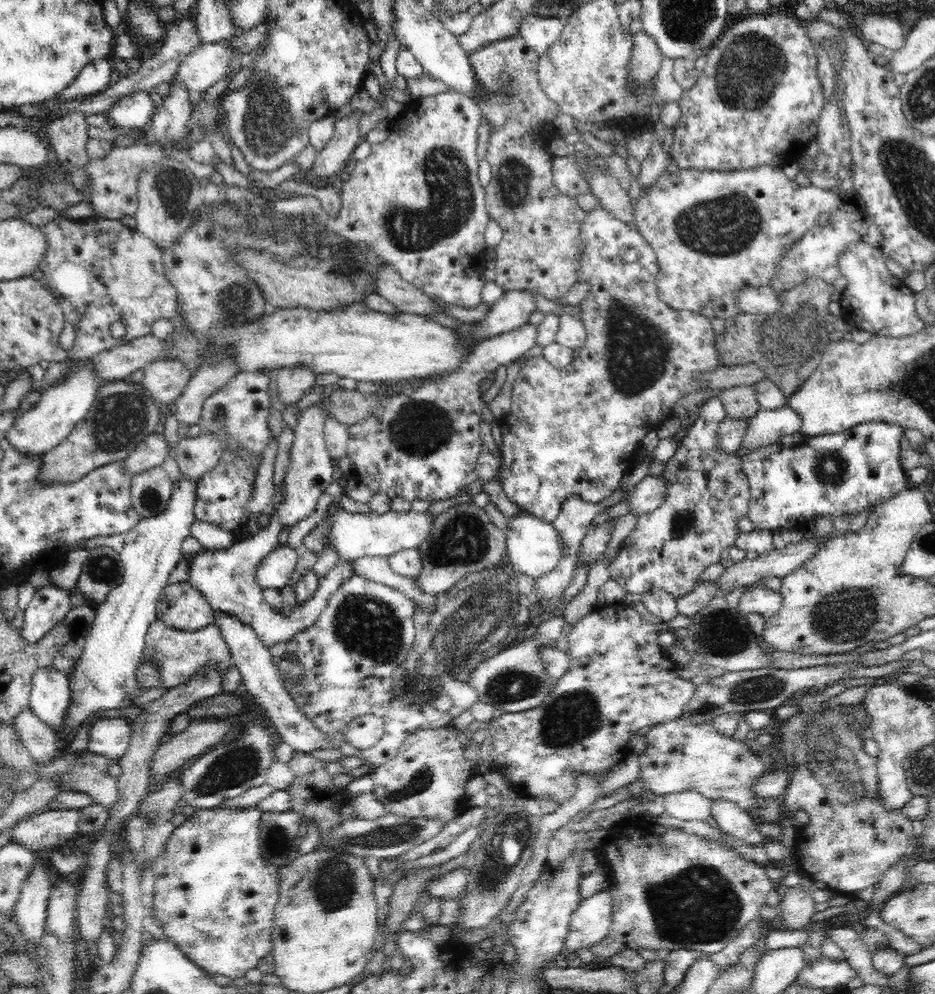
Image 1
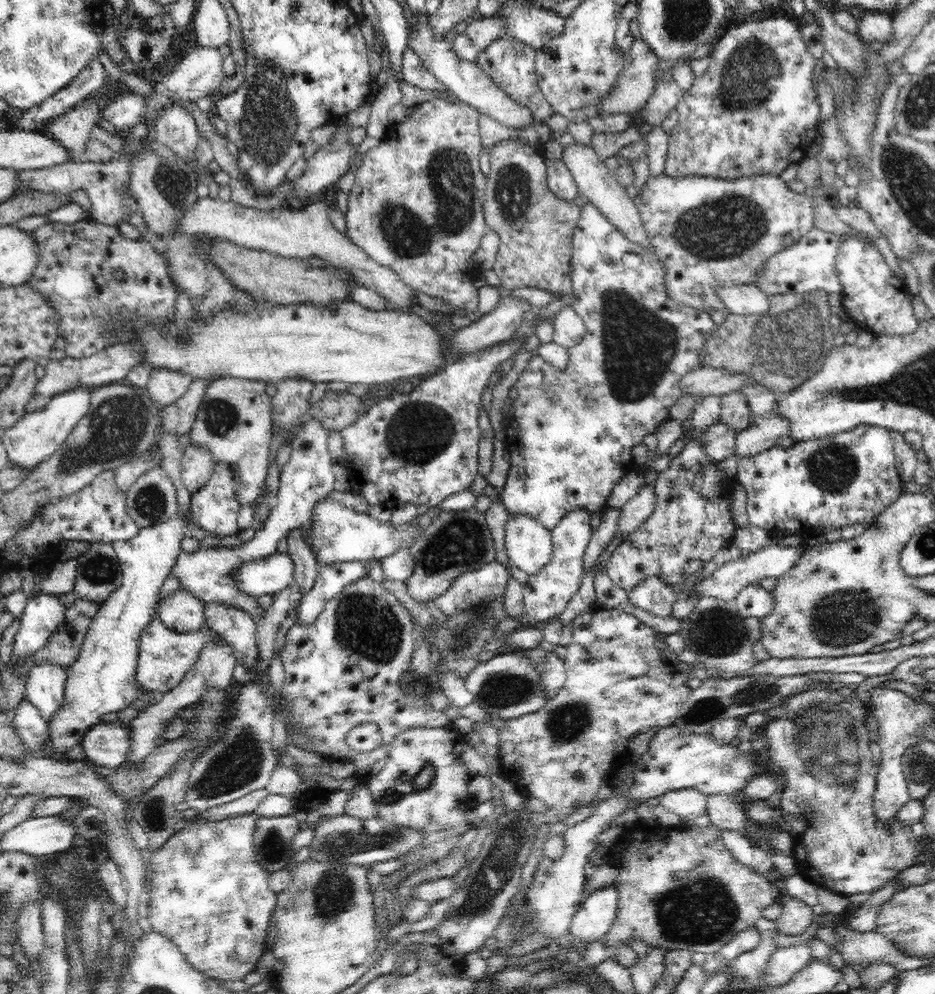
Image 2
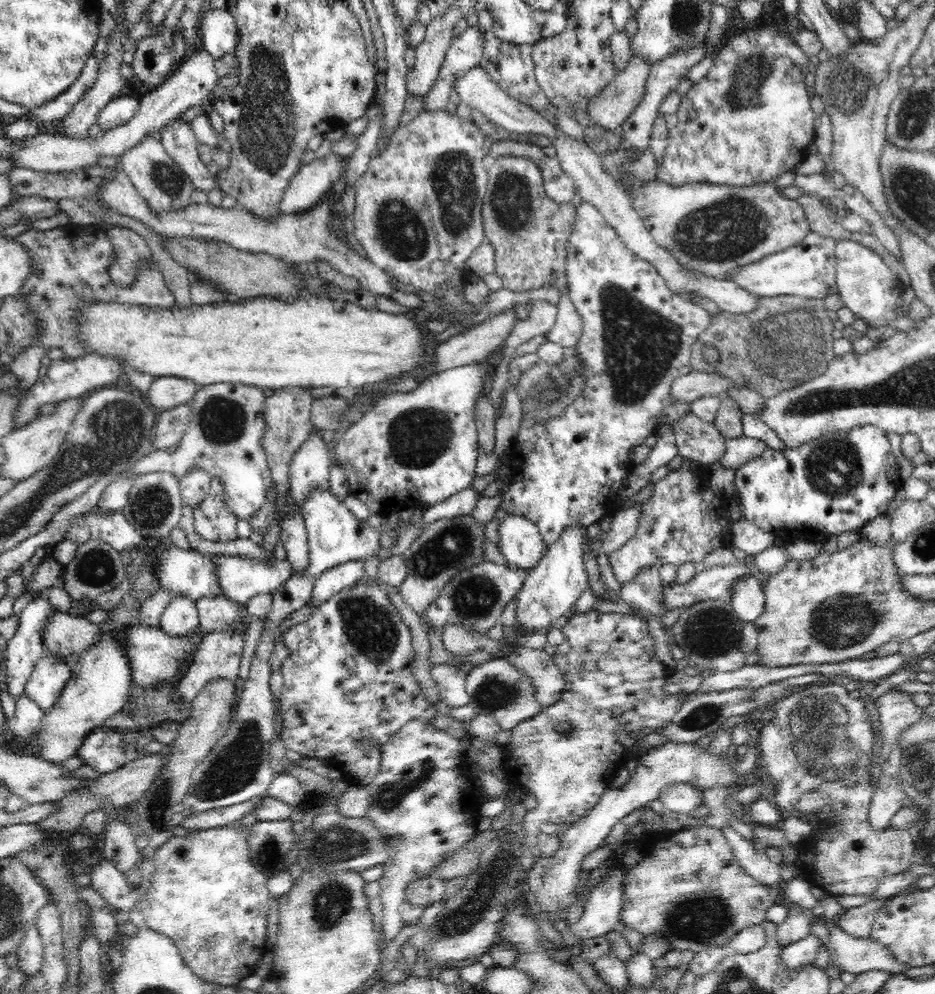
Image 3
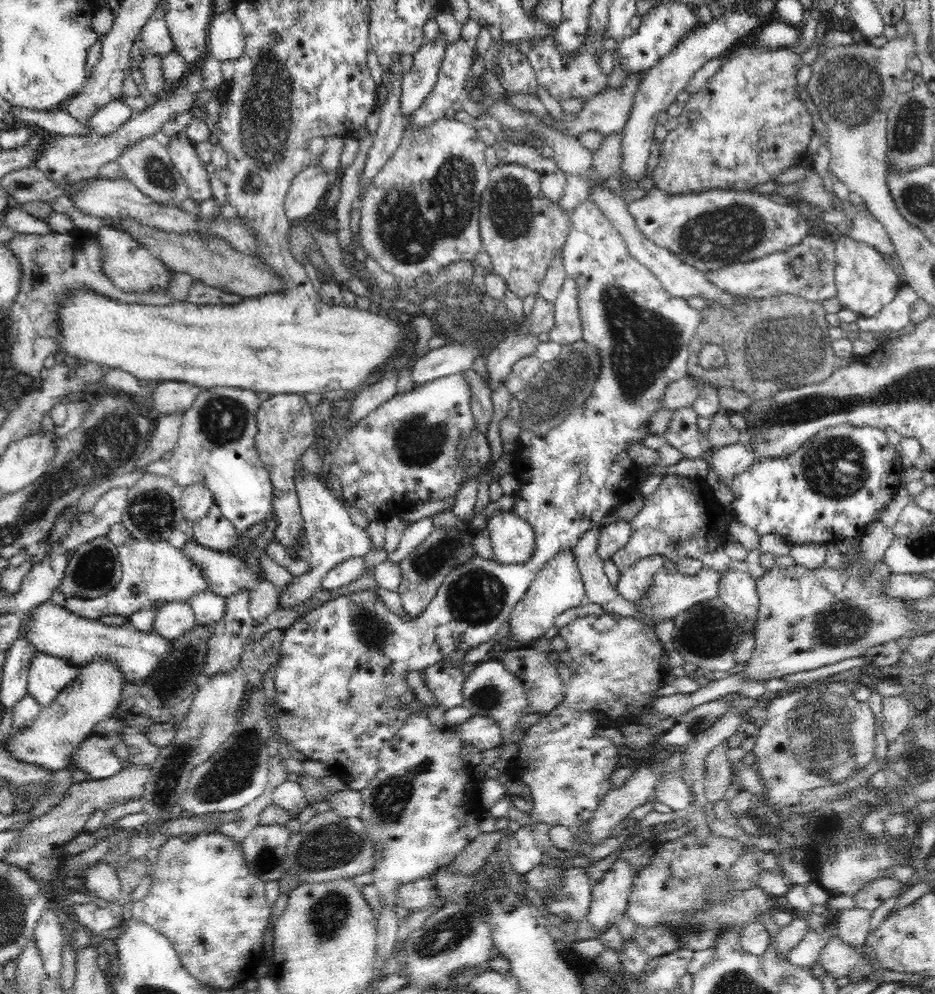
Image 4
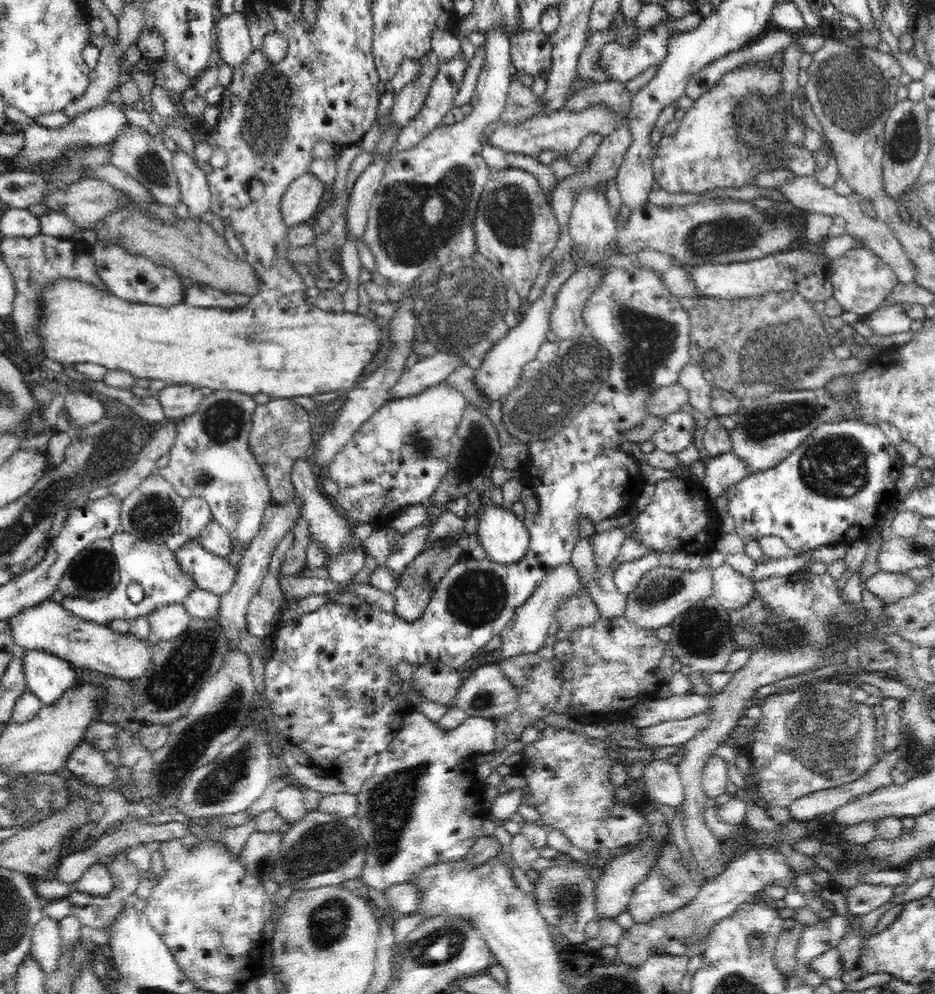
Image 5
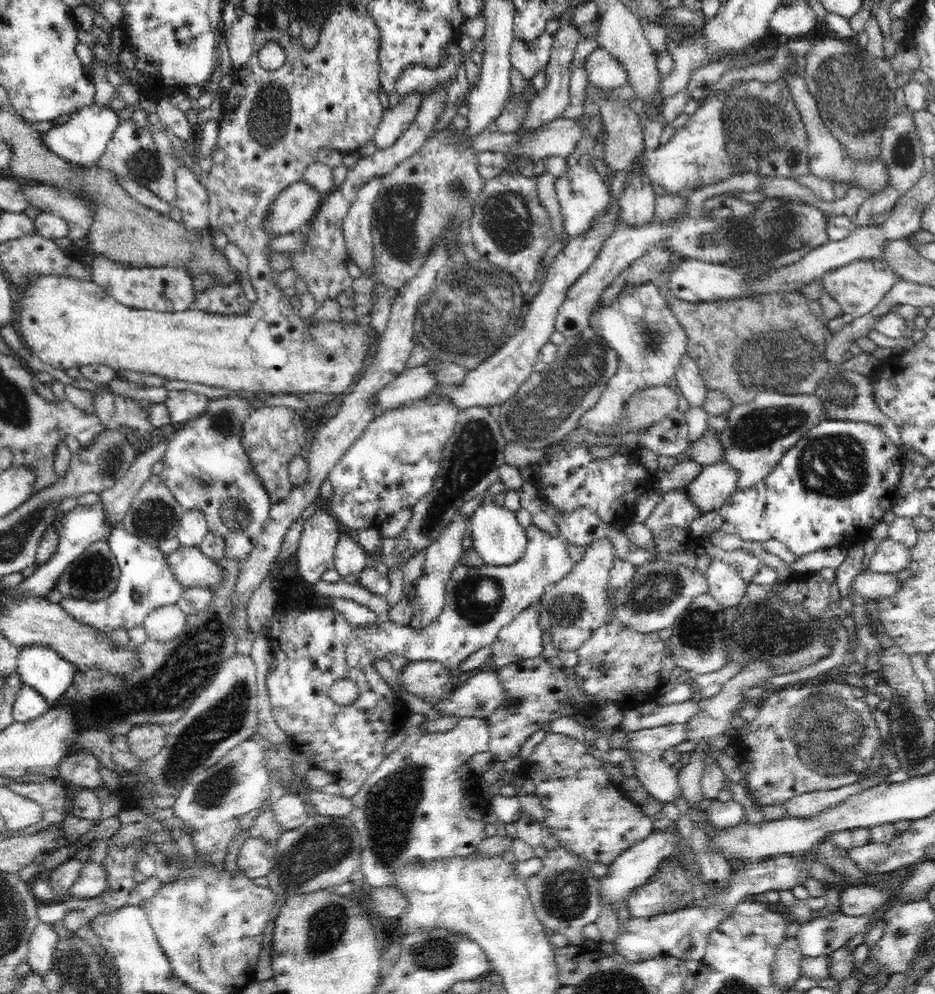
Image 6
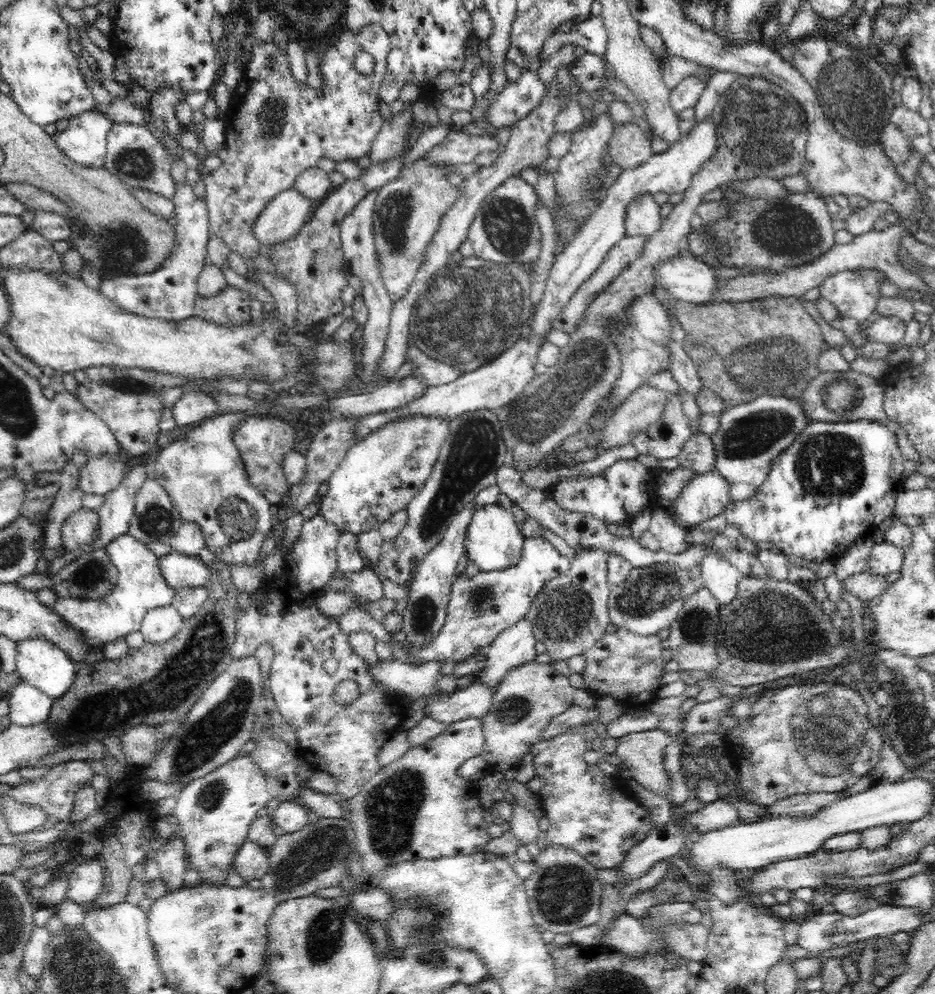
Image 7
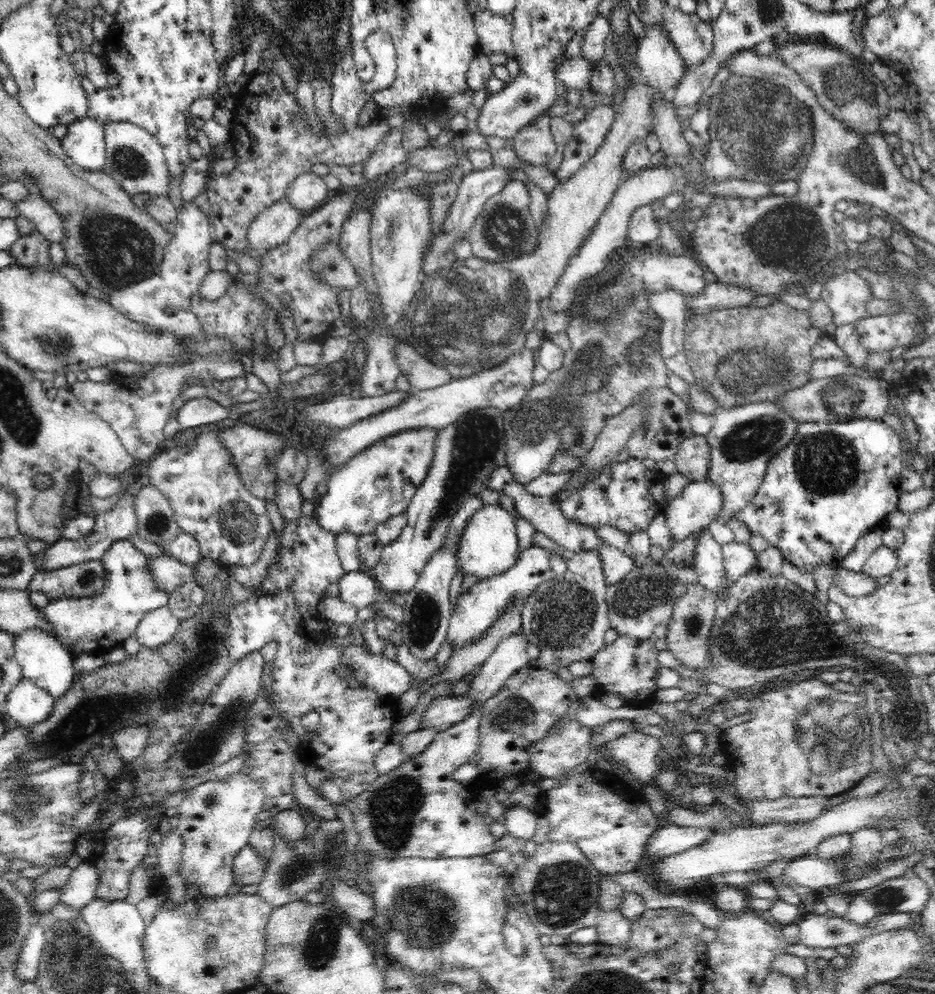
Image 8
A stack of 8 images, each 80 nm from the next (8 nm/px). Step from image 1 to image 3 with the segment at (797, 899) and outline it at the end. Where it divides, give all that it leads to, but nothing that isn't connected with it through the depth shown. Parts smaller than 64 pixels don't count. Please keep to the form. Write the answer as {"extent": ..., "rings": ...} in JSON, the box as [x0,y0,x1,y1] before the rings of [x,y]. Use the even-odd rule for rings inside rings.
{"extent":[777,903,814,948],"rings":[[[794,903],[787,905],[787,908],[787,917],[777,925],[777,940],[781,948],[786,948],[810,935],[810,924],[814,920],[810,911]]]}

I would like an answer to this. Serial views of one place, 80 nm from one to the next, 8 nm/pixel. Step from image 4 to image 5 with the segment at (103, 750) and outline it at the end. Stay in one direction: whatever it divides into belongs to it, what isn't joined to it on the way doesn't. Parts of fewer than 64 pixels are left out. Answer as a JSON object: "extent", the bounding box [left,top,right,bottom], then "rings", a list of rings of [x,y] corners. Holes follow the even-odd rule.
{"extent":[63,740,121,787],"rings":[[[85,740],[73,749],[63,771],[66,774],[72,773],[83,783],[99,787],[110,785],[121,772],[121,769],[114,767],[114,763],[106,761],[104,752]]]}

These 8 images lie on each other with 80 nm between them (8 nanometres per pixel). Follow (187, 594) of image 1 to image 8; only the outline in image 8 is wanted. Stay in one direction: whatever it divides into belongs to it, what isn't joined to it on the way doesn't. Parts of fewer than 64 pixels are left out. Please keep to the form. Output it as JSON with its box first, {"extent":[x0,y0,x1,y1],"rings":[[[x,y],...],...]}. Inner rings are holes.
{"extent":[134,606,180,648],"rings":[[[162,606],[148,612],[140,620],[134,637],[140,641],[142,647],[159,648],[178,632],[180,621],[168,606]]]}

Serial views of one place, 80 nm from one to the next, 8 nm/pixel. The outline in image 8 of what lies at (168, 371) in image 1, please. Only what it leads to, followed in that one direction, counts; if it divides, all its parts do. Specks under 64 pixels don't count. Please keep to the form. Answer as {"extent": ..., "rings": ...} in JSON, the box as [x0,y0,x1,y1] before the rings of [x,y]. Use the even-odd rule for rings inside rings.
{"extent":[177,398,231,429],"rings":[[[192,398],[177,410],[177,421],[181,429],[196,428],[203,424],[216,424],[231,417],[230,410],[210,398]]]}

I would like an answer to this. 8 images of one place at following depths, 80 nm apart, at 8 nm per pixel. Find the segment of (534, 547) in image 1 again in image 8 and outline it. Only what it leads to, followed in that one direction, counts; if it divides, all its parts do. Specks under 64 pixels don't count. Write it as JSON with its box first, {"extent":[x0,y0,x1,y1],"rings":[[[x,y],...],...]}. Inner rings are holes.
{"extent":[456,504,518,581],"rings":[[[500,504],[482,505],[471,516],[466,528],[460,534],[456,550],[456,568],[462,570],[463,576],[472,574],[477,581],[496,576],[516,564],[518,556],[518,534],[516,520]]]}

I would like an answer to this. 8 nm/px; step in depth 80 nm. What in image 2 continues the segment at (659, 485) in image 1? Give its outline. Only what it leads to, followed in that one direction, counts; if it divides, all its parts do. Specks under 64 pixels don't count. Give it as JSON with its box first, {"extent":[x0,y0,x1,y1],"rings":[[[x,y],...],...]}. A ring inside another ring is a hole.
{"extent":[612,483,656,543],"rings":[[[644,483],[639,492],[621,508],[618,528],[614,534],[616,538],[612,538],[616,539],[616,543],[624,542],[624,539],[654,512],[654,504],[656,504],[654,488],[655,486],[647,486]]]}

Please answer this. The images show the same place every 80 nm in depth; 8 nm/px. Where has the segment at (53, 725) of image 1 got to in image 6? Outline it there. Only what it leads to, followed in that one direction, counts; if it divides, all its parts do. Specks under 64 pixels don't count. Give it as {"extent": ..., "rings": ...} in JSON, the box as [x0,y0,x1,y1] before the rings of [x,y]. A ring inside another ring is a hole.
{"extent":[17,646,79,707],"rings":[[[47,646],[20,647],[17,673],[24,685],[39,692],[50,707],[55,706],[72,686],[79,667],[64,660]]]}

